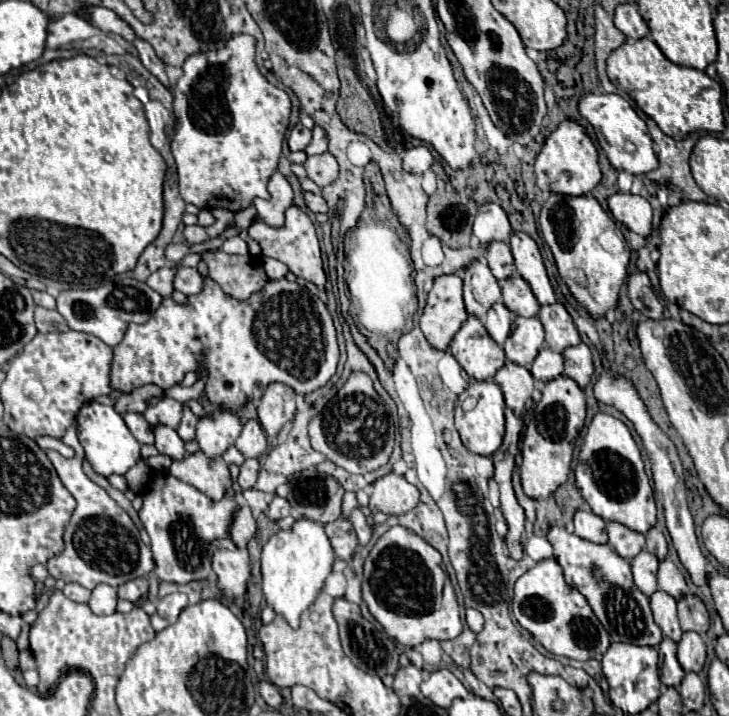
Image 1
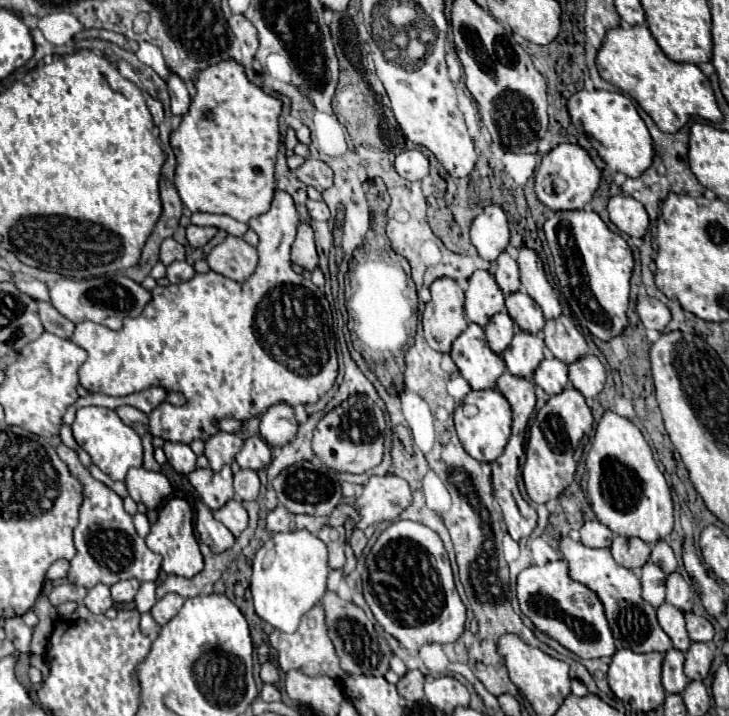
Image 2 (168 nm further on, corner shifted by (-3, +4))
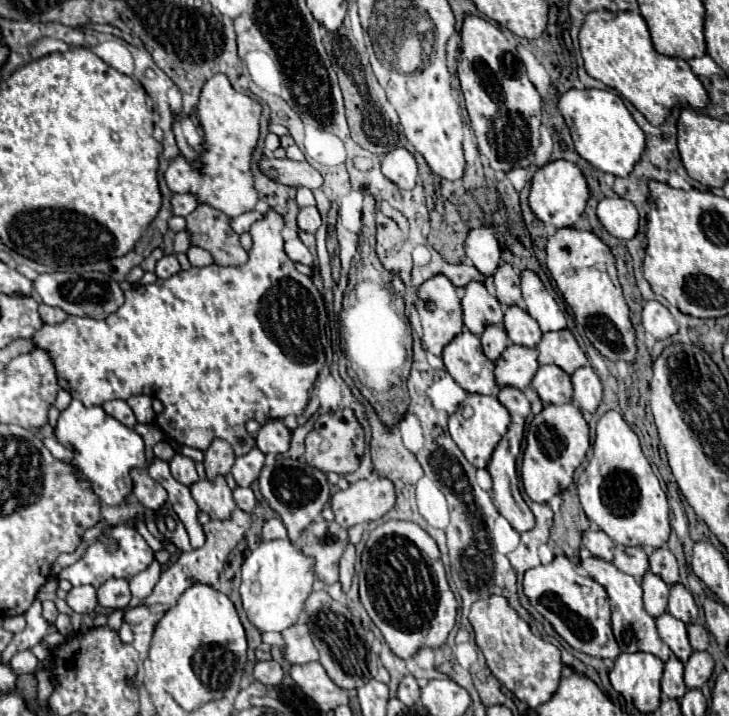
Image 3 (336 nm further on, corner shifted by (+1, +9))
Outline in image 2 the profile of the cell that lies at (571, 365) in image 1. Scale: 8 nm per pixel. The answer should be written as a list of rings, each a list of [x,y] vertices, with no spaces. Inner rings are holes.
[[[589,355],[585,361],[577,361],[569,367],[569,381],[585,399],[595,397],[603,391],[605,367],[595,355]]]

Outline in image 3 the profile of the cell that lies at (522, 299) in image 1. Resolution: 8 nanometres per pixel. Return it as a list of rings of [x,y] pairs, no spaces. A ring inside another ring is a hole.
[[[511,304],[505,308],[505,322],[503,322],[511,342],[523,344],[523,346],[537,346],[541,340],[541,328],[539,324],[529,316],[527,310],[523,310],[517,304]]]

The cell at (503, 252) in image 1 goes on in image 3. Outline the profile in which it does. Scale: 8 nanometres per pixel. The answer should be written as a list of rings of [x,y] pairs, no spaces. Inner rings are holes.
[[[501,262],[493,278],[495,278],[497,300],[505,306],[517,304],[521,298],[521,288],[519,288],[519,274],[513,270],[513,266],[507,262]]]

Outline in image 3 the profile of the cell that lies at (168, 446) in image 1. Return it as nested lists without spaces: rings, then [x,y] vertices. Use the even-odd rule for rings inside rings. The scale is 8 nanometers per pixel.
[[[179,452],[171,458],[169,466],[171,466],[171,474],[175,476],[175,480],[179,480],[185,486],[191,486],[193,482],[199,480],[197,470],[195,470],[195,462],[191,458],[179,454]]]

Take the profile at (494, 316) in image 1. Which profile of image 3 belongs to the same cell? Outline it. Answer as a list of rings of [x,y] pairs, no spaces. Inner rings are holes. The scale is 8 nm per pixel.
[[[491,324],[481,334],[481,344],[483,344],[485,356],[495,362],[501,356],[501,352],[507,348],[509,336],[505,336],[505,328],[501,324]]]

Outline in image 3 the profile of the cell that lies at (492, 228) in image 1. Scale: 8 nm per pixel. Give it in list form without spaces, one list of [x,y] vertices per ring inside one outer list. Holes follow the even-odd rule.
[[[493,224],[471,228],[465,240],[465,252],[481,274],[491,276],[501,260],[501,248]]]

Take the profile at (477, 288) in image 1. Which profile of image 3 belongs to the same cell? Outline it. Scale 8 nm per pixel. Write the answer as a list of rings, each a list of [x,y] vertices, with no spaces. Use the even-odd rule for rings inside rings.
[[[471,280],[465,286],[461,306],[463,306],[463,324],[473,334],[483,334],[485,326],[503,322],[501,302],[495,296],[491,296],[479,280]]]

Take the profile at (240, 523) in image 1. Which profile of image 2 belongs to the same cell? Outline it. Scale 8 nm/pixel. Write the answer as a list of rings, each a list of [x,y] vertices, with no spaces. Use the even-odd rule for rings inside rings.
[[[231,499],[225,507],[217,509],[213,515],[215,515],[217,521],[221,521],[235,537],[247,527],[247,511],[243,509],[243,503],[241,503],[241,501]]]

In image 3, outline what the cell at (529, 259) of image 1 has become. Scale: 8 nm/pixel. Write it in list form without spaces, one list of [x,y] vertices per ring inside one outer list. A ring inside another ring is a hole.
[[[533,270],[521,272],[521,290],[527,304],[527,312],[539,322],[543,332],[565,328],[565,316],[559,310],[553,296],[545,290],[541,278]]]

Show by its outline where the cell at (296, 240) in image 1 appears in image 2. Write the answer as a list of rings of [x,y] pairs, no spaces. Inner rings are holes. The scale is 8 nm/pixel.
[[[301,223],[297,229],[297,239],[291,247],[291,261],[305,267],[307,271],[313,271],[319,263],[315,239],[313,239],[313,229],[307,223]]]

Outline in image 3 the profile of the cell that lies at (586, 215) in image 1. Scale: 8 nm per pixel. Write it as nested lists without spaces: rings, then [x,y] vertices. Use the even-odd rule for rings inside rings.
[[[557,228],[547,240],[547,268],[557,282],[565,302],[575,314],[577,324],[583,324],[585,336],[591,344],[609,360],[633,362],[635,358],[635,330],[629,320],[629,308],[625,304],[615,256],[611,248],[595,236],[591,230]]]

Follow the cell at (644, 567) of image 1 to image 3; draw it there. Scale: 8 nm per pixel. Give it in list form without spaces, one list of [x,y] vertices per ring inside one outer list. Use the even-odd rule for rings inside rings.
[[[651,570],[643,576],[643,602],[645,610],[651,616],[661,616],[667,610],[667,598],[669,598],[669,586]]]

